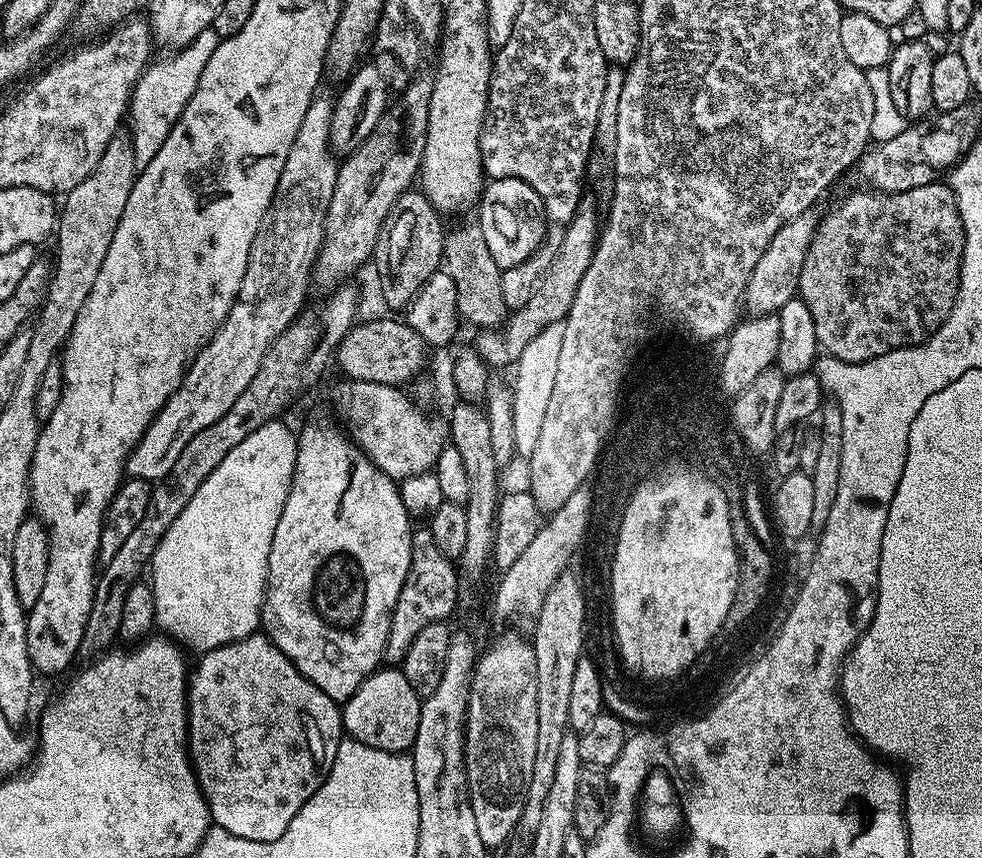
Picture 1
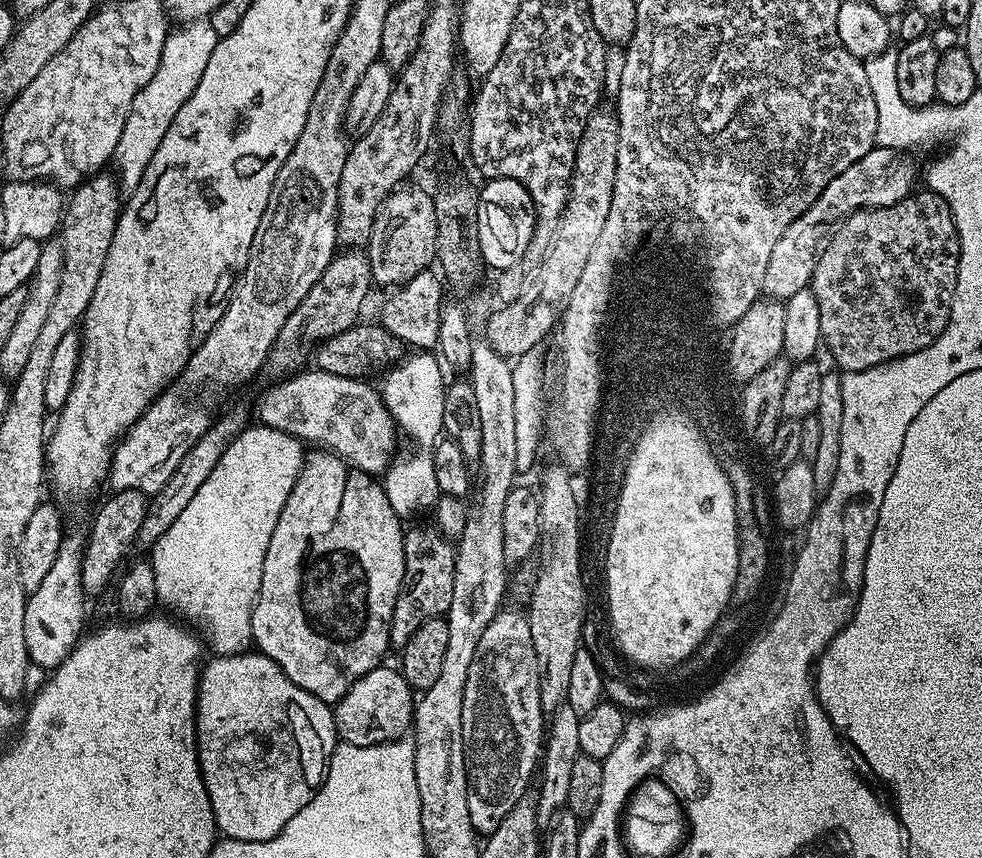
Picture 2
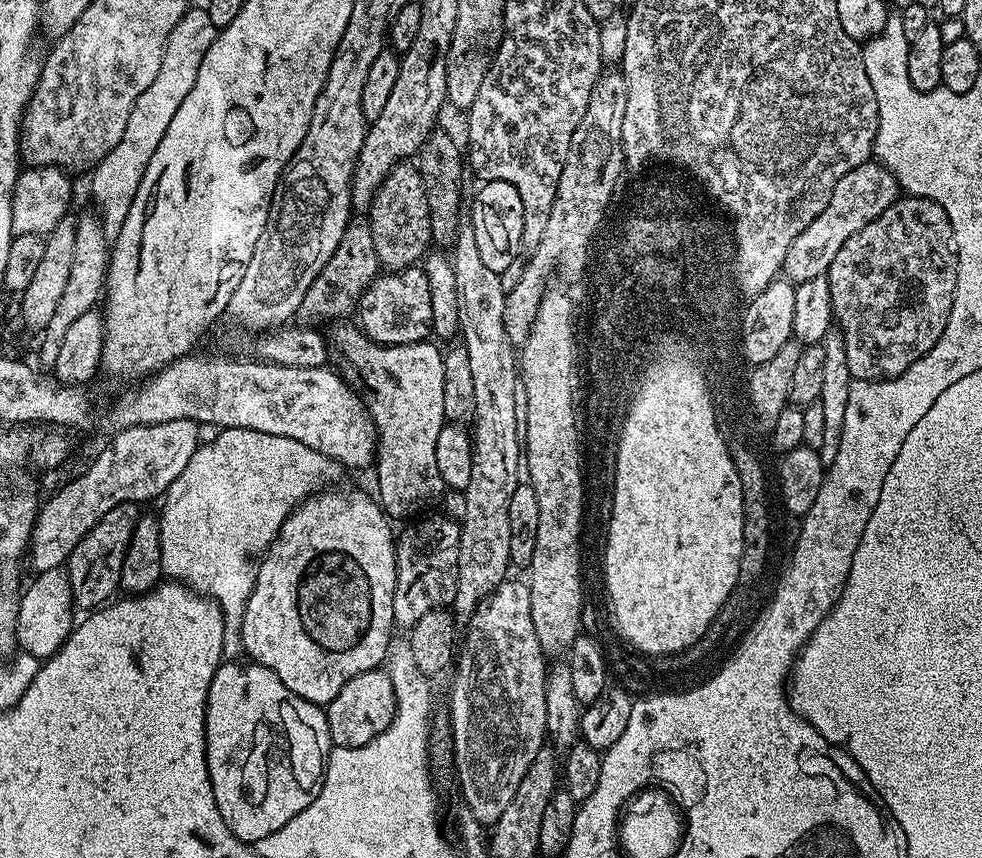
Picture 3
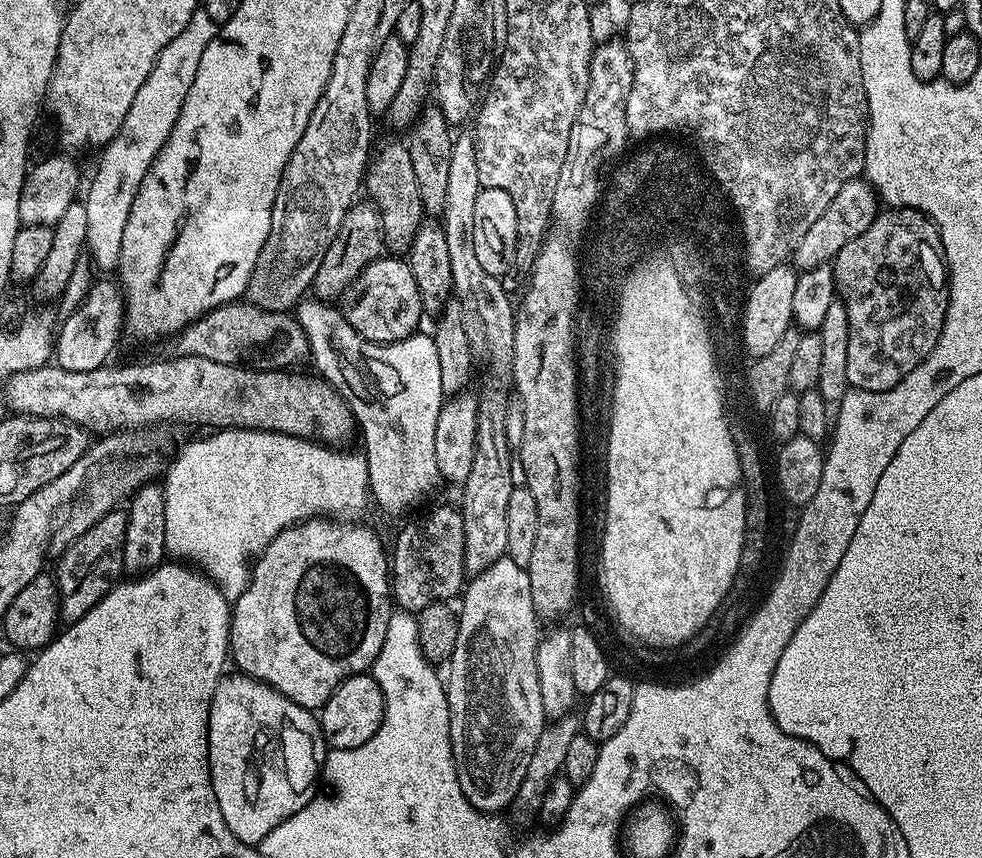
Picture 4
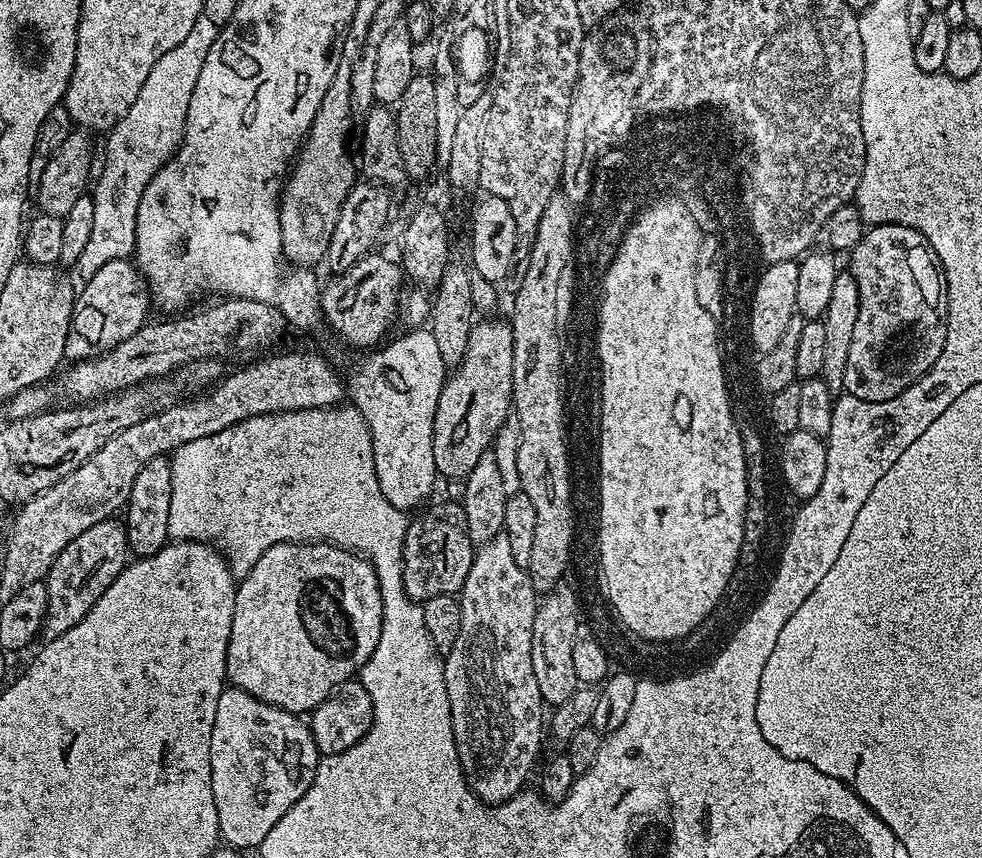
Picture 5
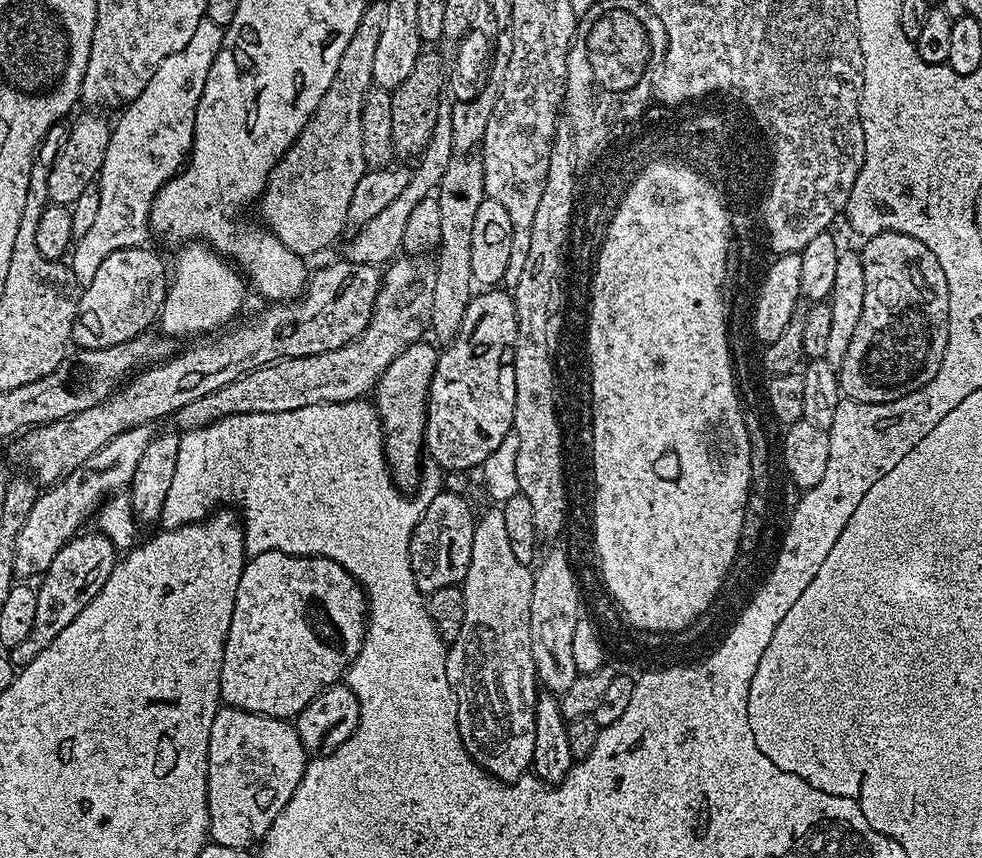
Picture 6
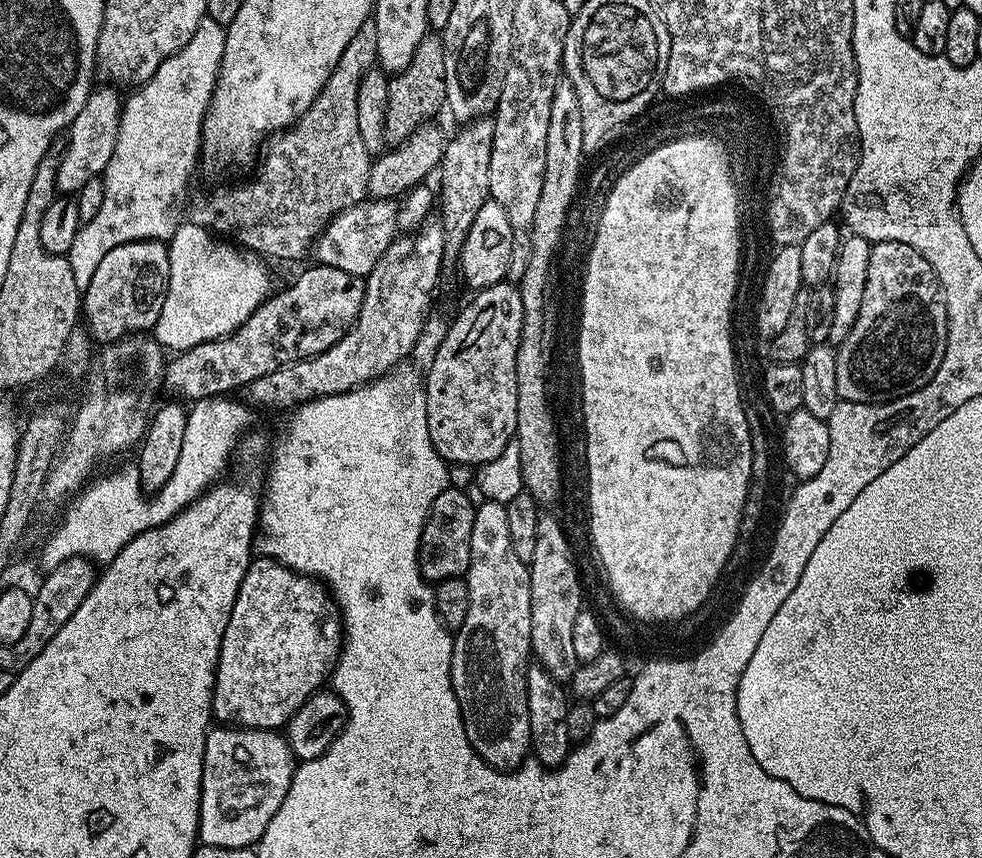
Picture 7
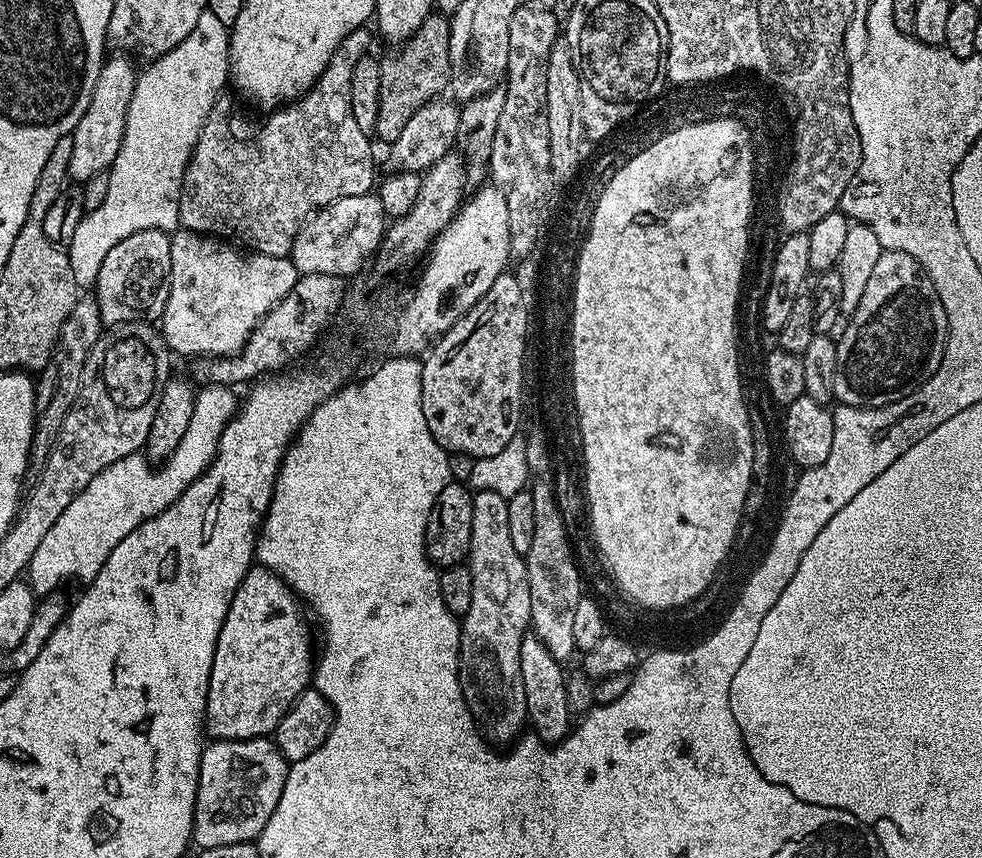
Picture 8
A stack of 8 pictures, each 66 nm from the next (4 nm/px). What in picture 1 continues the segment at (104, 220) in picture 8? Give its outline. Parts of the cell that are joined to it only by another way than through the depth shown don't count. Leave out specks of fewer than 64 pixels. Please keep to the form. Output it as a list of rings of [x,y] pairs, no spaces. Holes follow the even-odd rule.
[[[213,28],[202,30],[202,34],[194,38],[194,42],[173,51],[176,53],[169,60],[158,61],[157,59],[149,63],[143,75],[140,76],[140,81],[132,89],[132,98],[126,113],[130,124],[132,120],[130,135],[137,165],[149,164],[154,154],[162,150],[162,142],[170,138],[170,130],[174,130],[182,110],[190,102],[198,86],[198,78],[202,78],[202,70],[206,70],[206,62],[210,62],[210,54],[214,54],[221,39],[222,37]]]

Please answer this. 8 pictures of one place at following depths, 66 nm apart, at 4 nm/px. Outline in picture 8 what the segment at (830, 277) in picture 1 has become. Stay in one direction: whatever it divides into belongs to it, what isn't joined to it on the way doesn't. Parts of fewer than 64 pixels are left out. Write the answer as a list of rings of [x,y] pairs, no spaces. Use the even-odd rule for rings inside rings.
[[[881,251],[878,266],[866,284],[866,290],[858,306],[847,317],[844,333],[836,340],[838,362],[834,374],[834,397],[840,404],[855,408],[878,410],[887,404],[899,404],[936,373],[944,357],[948,341],[948,319],[946,310],[938,298],[932,279],[910,254],[905,252]]]

